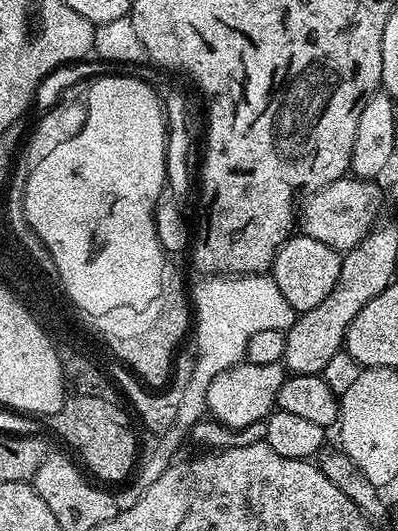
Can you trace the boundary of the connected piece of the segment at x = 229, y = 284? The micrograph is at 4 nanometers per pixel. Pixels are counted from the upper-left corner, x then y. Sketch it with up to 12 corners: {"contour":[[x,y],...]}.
{"contour":[[269,273],[201,277],[195,366],[157,455],[114,494],[131,509],[206,414],[212,379],[295,318]]}

